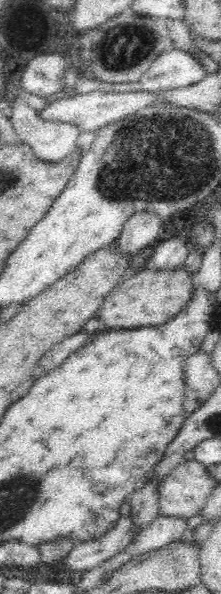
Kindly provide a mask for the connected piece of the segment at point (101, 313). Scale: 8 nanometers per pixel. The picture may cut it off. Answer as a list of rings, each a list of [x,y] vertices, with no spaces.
[[[182,266],[168,268],[168,270],[142,268],[132,278],[122,280],[110,291],[110,294],[106,295],[103,303],[96,310],[95,316],[110,329],[156,326],[178,314],[178,311],[190,302],[195,288],[196,285],[193,284],[190,273]]]

